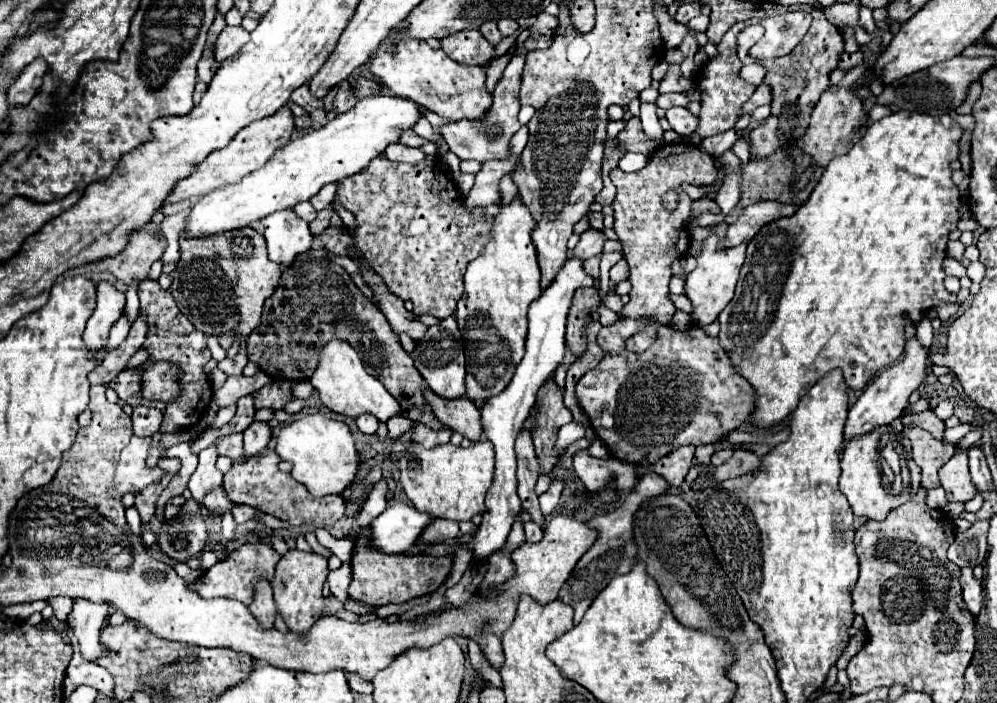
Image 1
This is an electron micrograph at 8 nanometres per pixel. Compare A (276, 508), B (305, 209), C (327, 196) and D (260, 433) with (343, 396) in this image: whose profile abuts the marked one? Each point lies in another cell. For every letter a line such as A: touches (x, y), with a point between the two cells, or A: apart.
A: apart
B: apart
C: apart
D: apart

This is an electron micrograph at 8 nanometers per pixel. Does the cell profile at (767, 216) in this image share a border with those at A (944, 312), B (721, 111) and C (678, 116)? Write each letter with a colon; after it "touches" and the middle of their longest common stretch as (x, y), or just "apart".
A: apart
B: apart
C: apart

